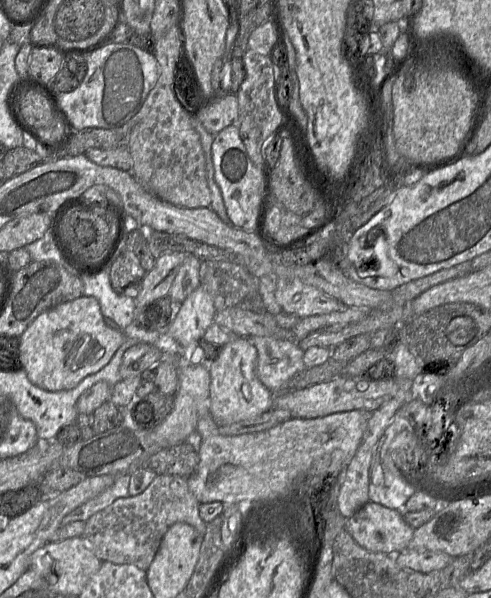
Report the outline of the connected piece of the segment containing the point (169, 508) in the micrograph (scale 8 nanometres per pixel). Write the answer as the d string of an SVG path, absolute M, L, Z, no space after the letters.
M159 474L142 493L118 498L84 523L83 537L96 557L119 565L133 565L146 571L152 563L160 543L171 526L178 522L191 525L197 535L204 536L206 522L200 517L200 502L190 491L187 479Z

